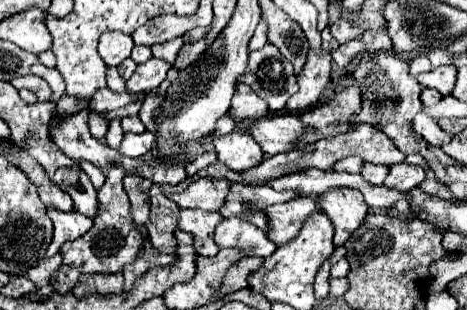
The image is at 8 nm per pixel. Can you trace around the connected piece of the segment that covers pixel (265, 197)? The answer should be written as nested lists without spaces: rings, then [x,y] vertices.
[[[234,183],[230,187],[230,193],[226,197],[226,203],[222,207],[222,217],[240,217],[252,225],[256,225],[260,231],[268,233],[268,219],[266,219],[266,207],[284,203],[290,199],[302,197],[300,191],[274,191],[270,185],[262,187],[250,187],[242,183]]]

